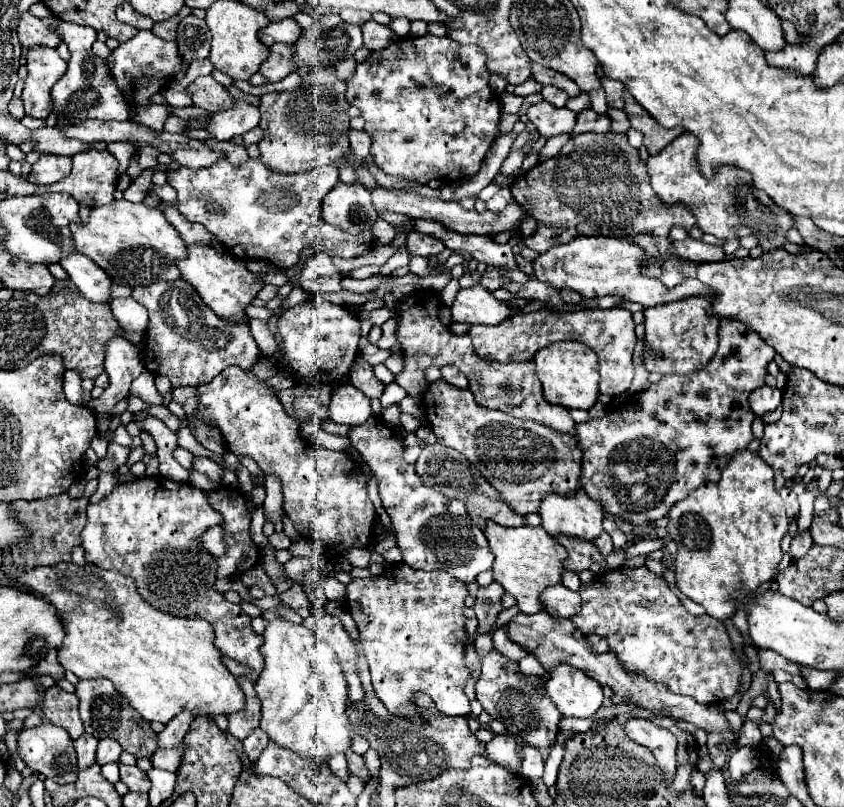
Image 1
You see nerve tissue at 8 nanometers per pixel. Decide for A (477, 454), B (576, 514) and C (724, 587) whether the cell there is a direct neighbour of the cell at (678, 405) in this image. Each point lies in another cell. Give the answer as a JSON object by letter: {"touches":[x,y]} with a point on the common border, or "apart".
{"A":{"touches":[580,460]},"B":{"touches":[594,500]},"C":{"touches":[706,480]}}

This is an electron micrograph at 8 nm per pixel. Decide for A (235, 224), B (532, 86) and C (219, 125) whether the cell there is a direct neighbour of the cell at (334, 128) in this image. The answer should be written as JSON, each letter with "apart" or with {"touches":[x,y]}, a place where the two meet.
{"A":{"touches":[293,172]},"B":"apart","C":{"touches":[260,115]}}

